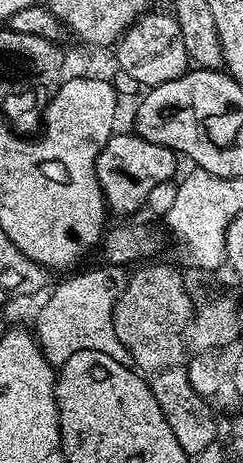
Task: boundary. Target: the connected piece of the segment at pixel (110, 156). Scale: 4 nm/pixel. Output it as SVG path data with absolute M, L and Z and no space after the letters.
M132 131L120 132L110 136L103 150L99 150L99 158L95 162L95 174L105 195L106 209L110 213L118 212L121 218L129 218L132 217L129 216L132 212L144 209L148 205L151 190L155 190L157 184L168 184L178 175L179 157L167 146L147 142L147 138Z

